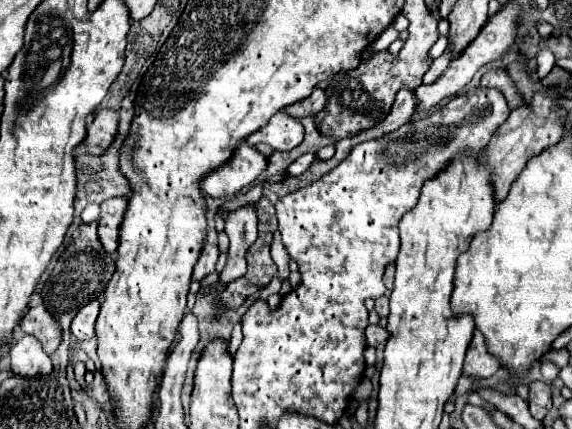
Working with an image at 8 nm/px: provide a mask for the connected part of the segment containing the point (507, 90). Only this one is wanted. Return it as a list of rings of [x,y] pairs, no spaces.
[[[487,70],[487,72],[483,74],[483,78],[481,78],[481,84],[487,86],[487,88],[497,88],[497,90],[501,90],[501,92],[505,94],[505,98],[507,98],[507,102],[509,102],[511,108],[521,106],[521,104],[525,102],[525,100],[517,94],[515,84],[513,84],[513,80],[507,76],[505,70]]]

